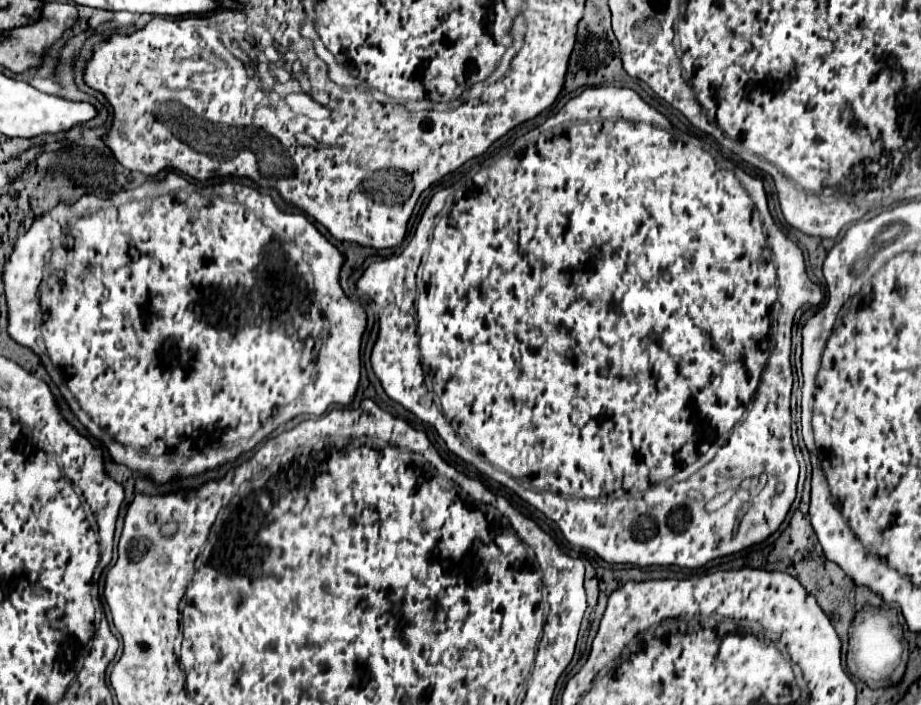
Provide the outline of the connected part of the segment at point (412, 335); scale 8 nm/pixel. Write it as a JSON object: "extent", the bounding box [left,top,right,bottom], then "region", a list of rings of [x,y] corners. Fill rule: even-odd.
{"extent":[357,86,825,569],"region":[[[615,86],[586,88],[581,95],[569,99],[565,103],[565,107],[561,111],[557,111],[555,115],[551,115],[543,125],[539,125],[537,129],[533,129],[527,135],[519,137],[505,153],[483,161],[481,165],[473,167],[461,181],[439,189],[431,197],[425,213],[421,215],[417,231],[415,231],[411,243],[405,247],[405,251],[401,255],[393,255],[390,258],[379,260],[379,263],[373,263],[363,273],[363,277],[357,281],[357,287],[371,297],[371,305],[374,305],[374,307],[371,306],[371,326],[376,319],[379,323],[379,335],[377,335],[377,341],[375,341],[373,351],[371,351],[371,367],[373,367],[373,373],[377,375],[377,379],[381,381],[385,393],[393,401],[401,403],[407,411],[417,415],[421,421],[433,425],[437,429],[437,433],[441,435],[441,439],[447,443],[447,447],[455,455],[459,455],[463,461],[467,461],[473,467],[477,467],[477,471],[481,471],[483,475],[491,477],[493,481],[509,487],[523,501],[527,501],[529,505],[533,505],[535,509],[545,513],[549,519],[553,519],[571,545],[595,551],[601,559],[605,559],[609,563],[635,563],[639,567],[647,567],[647,565],[679,565],[679,567],[697,569],[697,567],[703,567],[705,563],[709,563],[709,561],[713,561],[717,557],[739,553],[739,551],[743,551],[747,547],[753,547],[753,545],[765,541],[785,521],[785,517],[789,513],[789,507],[795,501],[795,489],[797,489],[797,477],[799,477],[799,465],[797,465],[797,459],[795,459],[794,445],[791,443],[791,409],[789,409],[791,387],[793,387],[791,361],[789,361],[789,357],[791,357],[791,327],[793,327],[795,313],[801,307],[805,307],[805,305],[817,307],[825,295],[821,295],[821,289],[807,277],[801,249],[773,221],[768,208],[768,199],[763,181],[745,172],[739,166],[731,165],[729,161],[715,159],[699,145],[697,137],[691,137],[691,135],[685,135],[685,133],[677,131],[665,115],[661,115],[657,109],[647,105],[633,89]],[[731,475],[735,475],[735,483],[727,483],[727,479],[731,479]],[[747,477],[753,479],[753,481],[763,479],[763,483],[753,483],[749,491],[743,491],[739,483],[745,481]],[[691,489],[699,491],[703,495],[703,499],[712,499],[715,495],[719,495],[720,492],[727,491],[727,489],[735,489],[737,493],[719,511],[713,511],[711,515],[707,515],[707,511],[703,511],[703,499],[701,501],[699,499],[687,499],[687,491],[691,491]]]}

